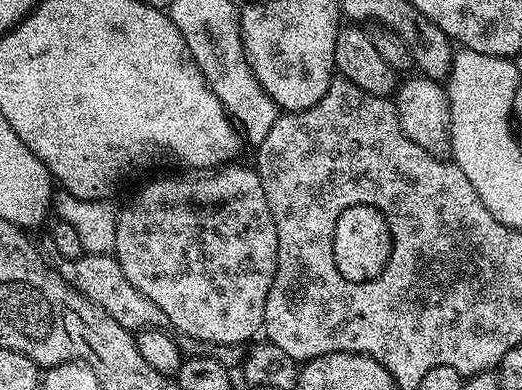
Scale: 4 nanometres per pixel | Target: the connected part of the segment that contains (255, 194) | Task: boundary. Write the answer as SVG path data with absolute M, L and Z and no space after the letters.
M232 162L207 174L176 174L180 176L172 176L169 180L152 180L125 208L121 207L118 212L118 238L114 255L118 266L122 266L126 274L126 282L130 282L134 290L140 290L142 294L146 294L146 298L150 298L154 306L159 306L166 313L166 318L170 318L173 329L179 335L199 340L204 346L214 344L244 346L253 339L251 336L255 332L259 333L263 329L266 298L270 294L270 286L276 273L278 230L274 230L274 218L270 214L270 206L266 206L266 194L262 194L262 182L258 178L255 167L239 168L238 165L239 163Z

